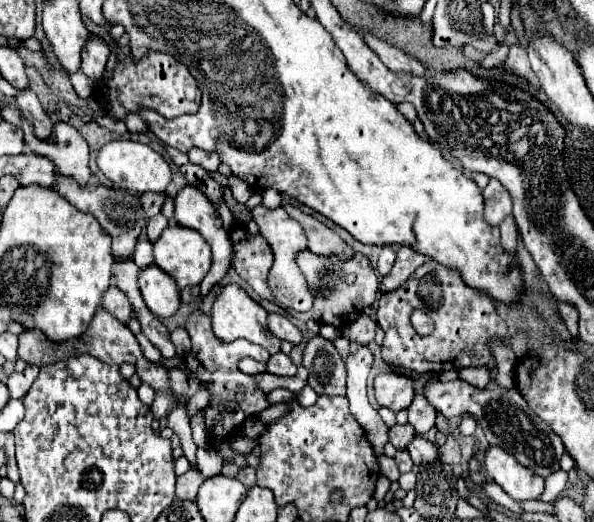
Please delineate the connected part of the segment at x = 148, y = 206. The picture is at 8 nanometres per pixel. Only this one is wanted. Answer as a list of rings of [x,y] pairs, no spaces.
[[[162,191],[160,195],[156,195],[156,193],[144,193],[144,195],[140,195],[140,201],[142,201],[144,213],[148,217],[154,217],[154,215],[160,213],[160,209],[162,209],[162,205],[166,201],[166,191]]]

